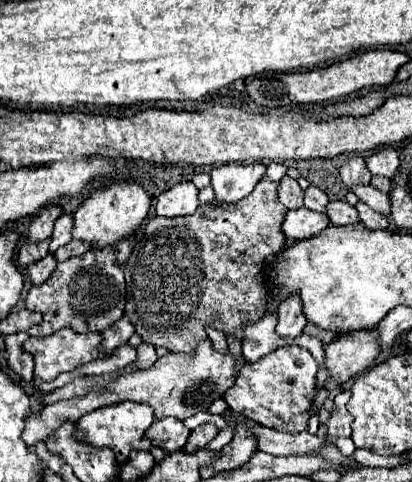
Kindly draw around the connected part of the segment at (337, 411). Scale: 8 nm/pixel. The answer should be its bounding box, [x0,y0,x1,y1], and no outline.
[326,388,352,438]

